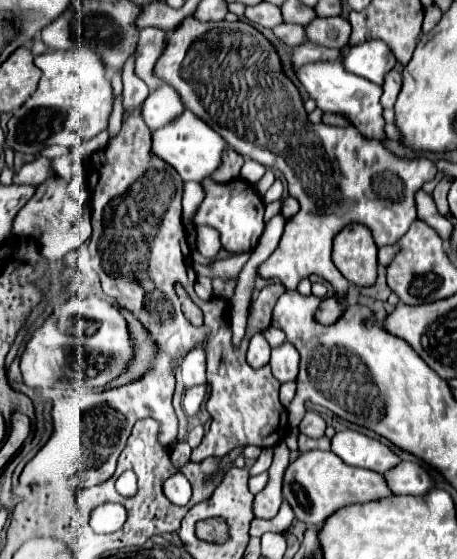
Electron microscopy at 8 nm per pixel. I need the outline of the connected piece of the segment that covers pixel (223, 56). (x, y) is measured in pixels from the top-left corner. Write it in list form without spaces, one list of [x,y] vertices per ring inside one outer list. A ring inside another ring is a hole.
[[[193,16],[187,18],[183,26],[167,34],[167,46],[163,56],[155,64],[155,74],[167,80],[181,94],[185,108],[189,108],[193,114],[203,118],[235,152],[243,154],[245,158],[257,160],[267,168],[273,166],[281,170],[285,180],[289,182],[289,196],[299,200],[301,210],[287,220],[279,246],[259,266],[257,274],[263,280],[277,280],[289,290],[295,290],[297,284],[311,274],[321,276],[333,286],[335,298],[339,298],[339,304],[343,306],[343,310],[347,310],[345,296],[347,296],[349,282],[339,274],[332,260],[332,242],[335,234],[339,234],[349,224],[365,224],[371,230],[373,240],[379,248],[387,244],[395,244],[417,220],[415,194],[421,190],[423,184],[435,178],[437,174],[435,164],[429,158],[413,158],[413,160],[397,158],[395,154],[387,152],[379,140],[365,138],[365,136],[361,138],[361,132],[355,126],[347,126],[347,130],[339,130],[337,126],[311,124],[307,120],[307,112],[303,108],[301,96],[295,84],[283,74],[279,56],[273,50],[271,42],[247,22],[235,22],[227,26],[225,20],[195,22]]]

